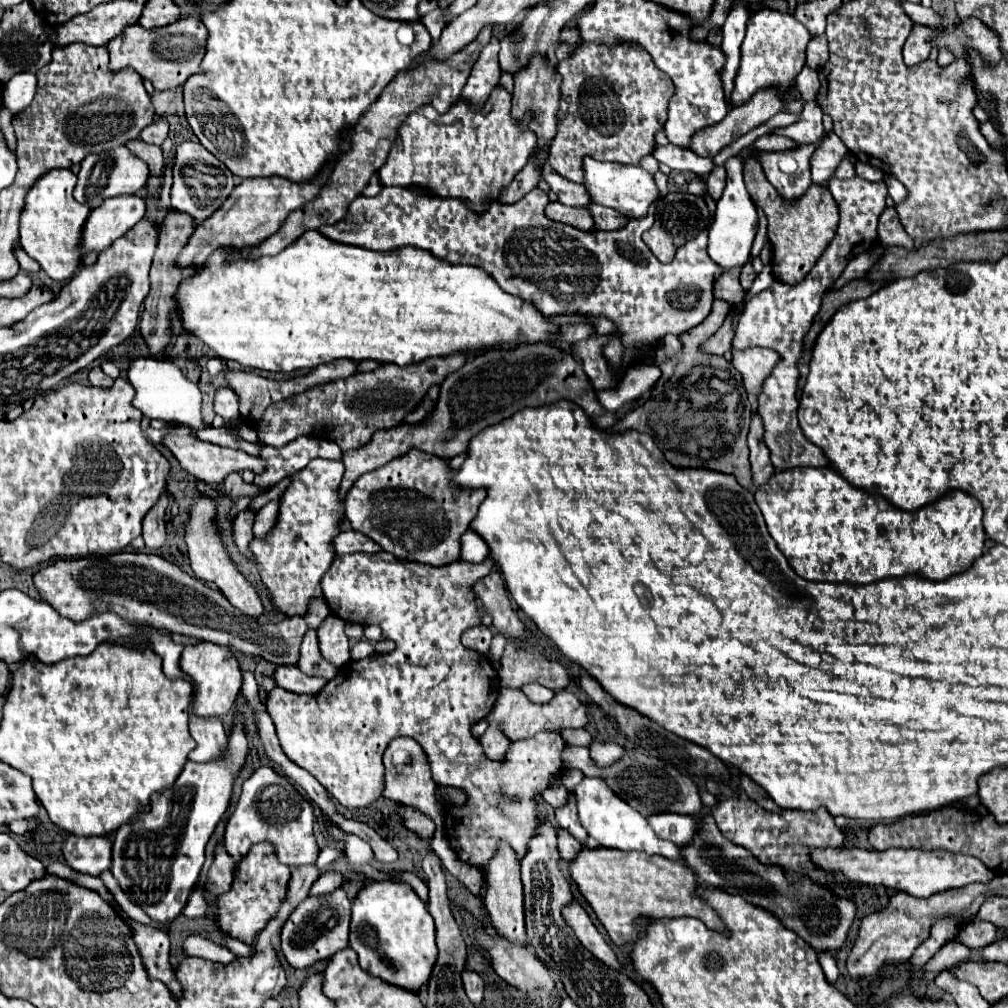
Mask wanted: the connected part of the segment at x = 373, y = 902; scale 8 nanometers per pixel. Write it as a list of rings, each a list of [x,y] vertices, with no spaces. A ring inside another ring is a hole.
[[[369,879],[351,905],[351,947],[359,955],[363,971],[403,989],[419,991],[437,959],[435,927],[425,903],[403,881]]]

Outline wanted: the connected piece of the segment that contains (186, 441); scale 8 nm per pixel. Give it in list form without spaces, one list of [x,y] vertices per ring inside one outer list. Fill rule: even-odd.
[[[167,427],[167,431],[169,431],[169,435],[163,439],[165,447],[171,449],[171,453],[177,457],[177,461],[181,463],[181,467],[185,471],[189,471],[191,475],[195,475],[197,479],[201,479],[205,483],[223,485],[223,481],[229,473],[243,473],[245,469],[253,471],[255,475],[265,471],[265,461],[261,457],[253,457],[253,455],[247,455],[243,451],[235,451],[235,449],[227,449],[227,447],[199,441],[195,437],[195,431],[189,427]]]

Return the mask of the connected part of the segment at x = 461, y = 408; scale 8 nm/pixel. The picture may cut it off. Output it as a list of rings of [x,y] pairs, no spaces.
[[[529,345],[511,351],[489,351],[469,359],[463,369],[449,375],[441,385],[441,395],[435,411],[423,425],[399,425],[393,429],[383,429],[373,435],[373,439],[355,451],[343,455],[345,477],[341,485],[341,497],[345,499],[351,483],[377,467],[383,467],[395,457],[403,457],[409,449],[417,447],[421,451],[433,453],[443,459],[451,459],[467,451],[469,441],[485,427],[501,423],[523,407],[541,407],[567,399],[577,403],[589,417],[603,415],[603,407],[597,401],[595,389],[587,379],[581,363],[577,363],[569,353],[563,355],[557,347],[549,345]]]

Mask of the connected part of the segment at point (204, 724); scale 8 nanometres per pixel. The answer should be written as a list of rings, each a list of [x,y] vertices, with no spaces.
[[[189,715],[189,733],[197,741],[197,747],[189,755],[191,761],[207,763],[221,755],[227,741],[221,719],[199,719]]]

